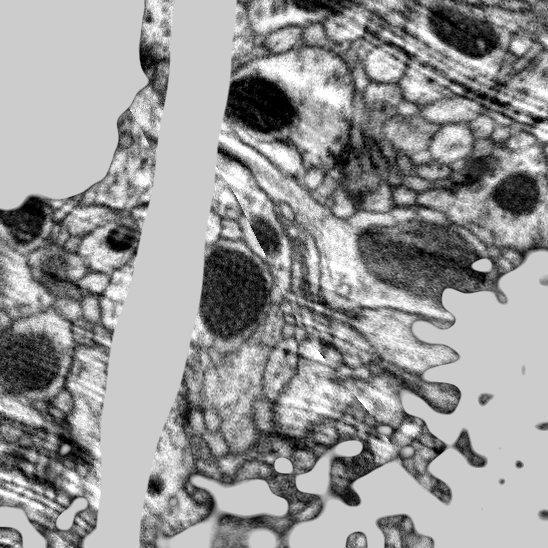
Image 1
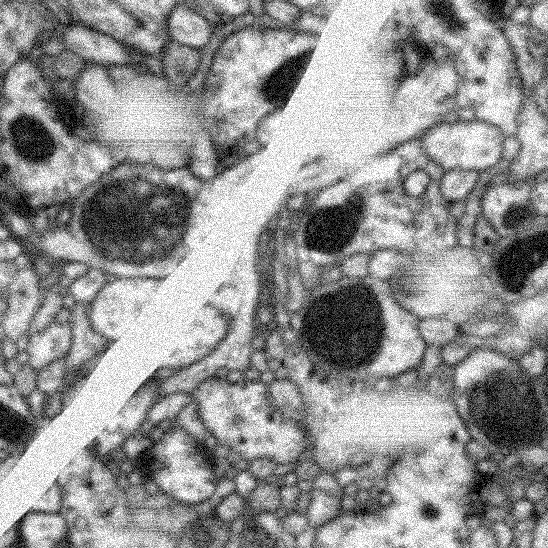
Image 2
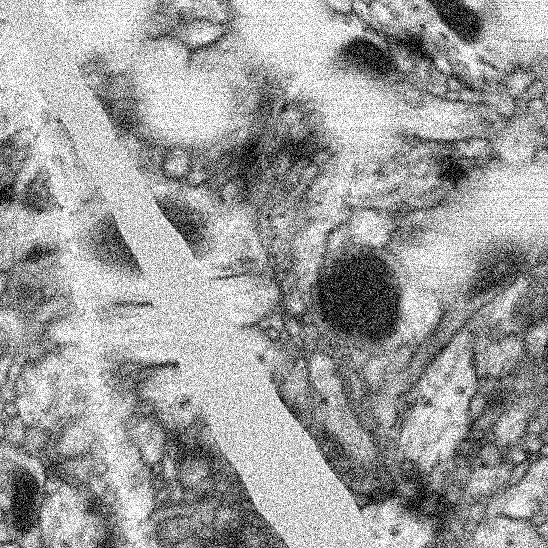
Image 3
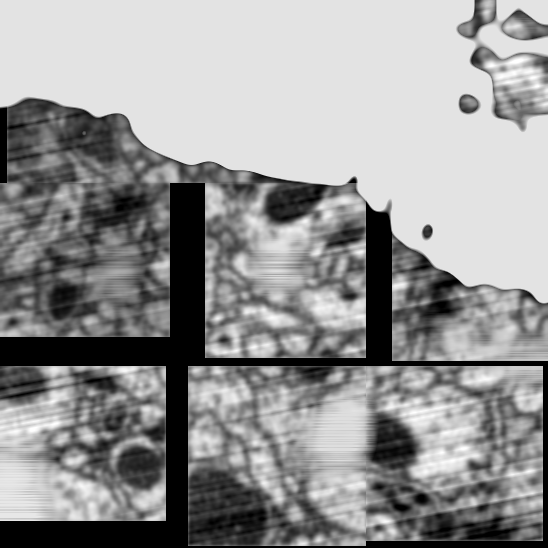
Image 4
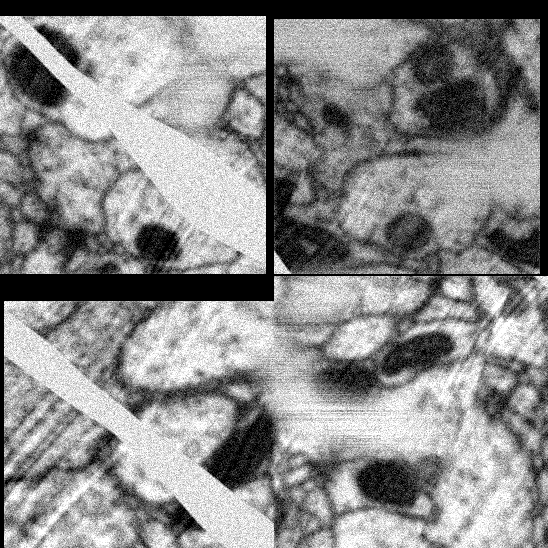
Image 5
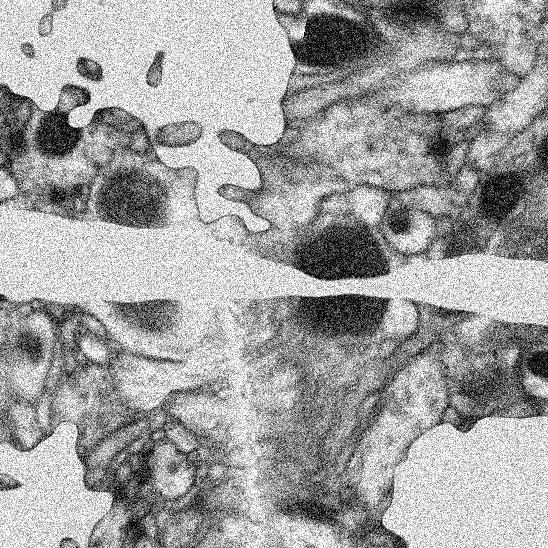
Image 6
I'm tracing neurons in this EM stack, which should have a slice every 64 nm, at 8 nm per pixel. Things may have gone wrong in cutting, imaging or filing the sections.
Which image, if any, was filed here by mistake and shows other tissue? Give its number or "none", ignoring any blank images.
5

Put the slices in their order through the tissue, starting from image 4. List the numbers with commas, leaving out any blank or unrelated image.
4, 3, 6, 1, 2

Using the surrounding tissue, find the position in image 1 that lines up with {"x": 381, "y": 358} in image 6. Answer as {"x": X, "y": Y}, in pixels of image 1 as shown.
{"x": 197, "y": 374}

